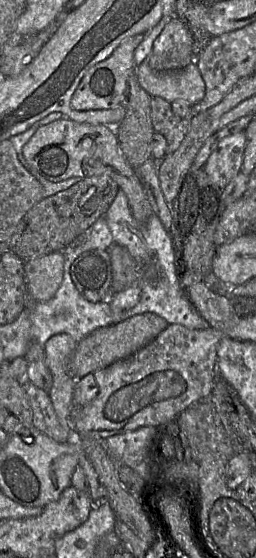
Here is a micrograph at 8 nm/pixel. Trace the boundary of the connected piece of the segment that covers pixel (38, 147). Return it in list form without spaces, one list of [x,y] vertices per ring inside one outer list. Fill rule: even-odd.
[[[64,117],[38,128],[22,152],[27,170],[32,175],[39,175],[50,182],[108,175],[123,190],[131,213],[139,224],[146,223],[153,214],[140,179],[121,152],[118,136],[111,126],[78,123]]]

